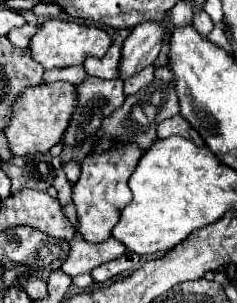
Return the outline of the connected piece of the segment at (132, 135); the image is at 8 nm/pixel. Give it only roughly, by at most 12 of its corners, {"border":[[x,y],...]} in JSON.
{"border":[[164,64],[152,84],[104,118],[80,146],[64,146],[62,166],[116,144],[148,150],[156,126],[180,114],[174,72]]}

